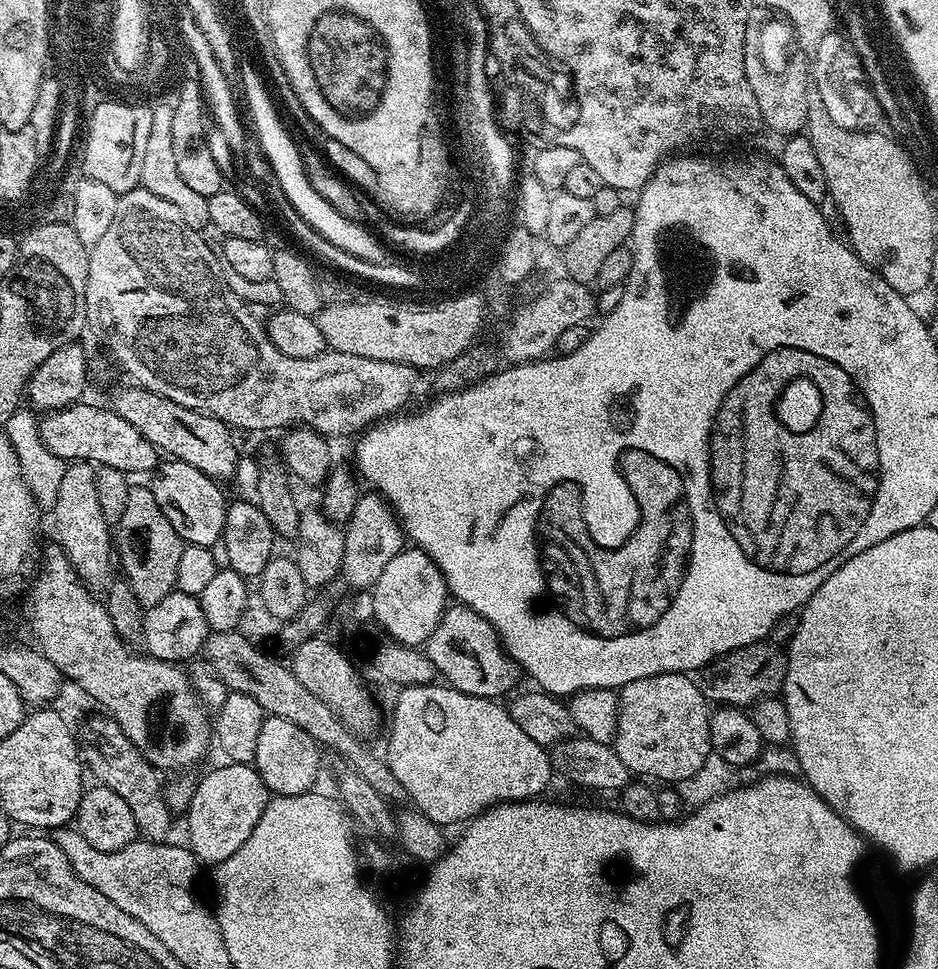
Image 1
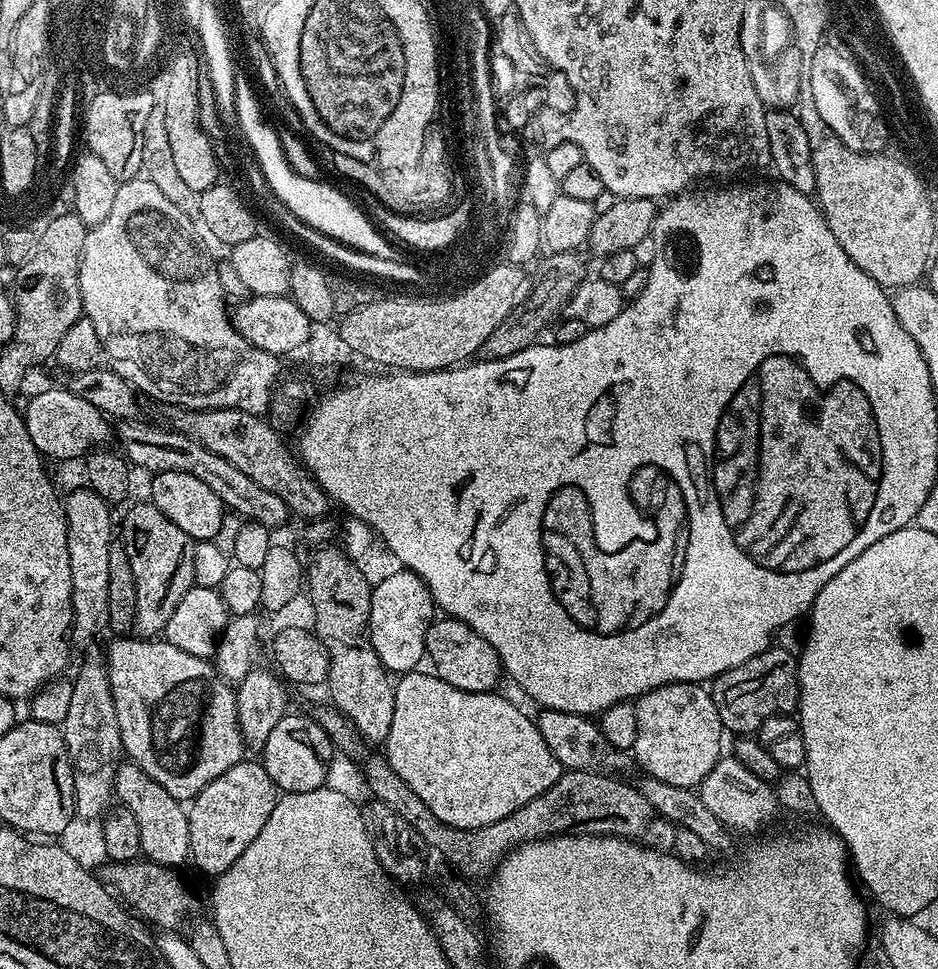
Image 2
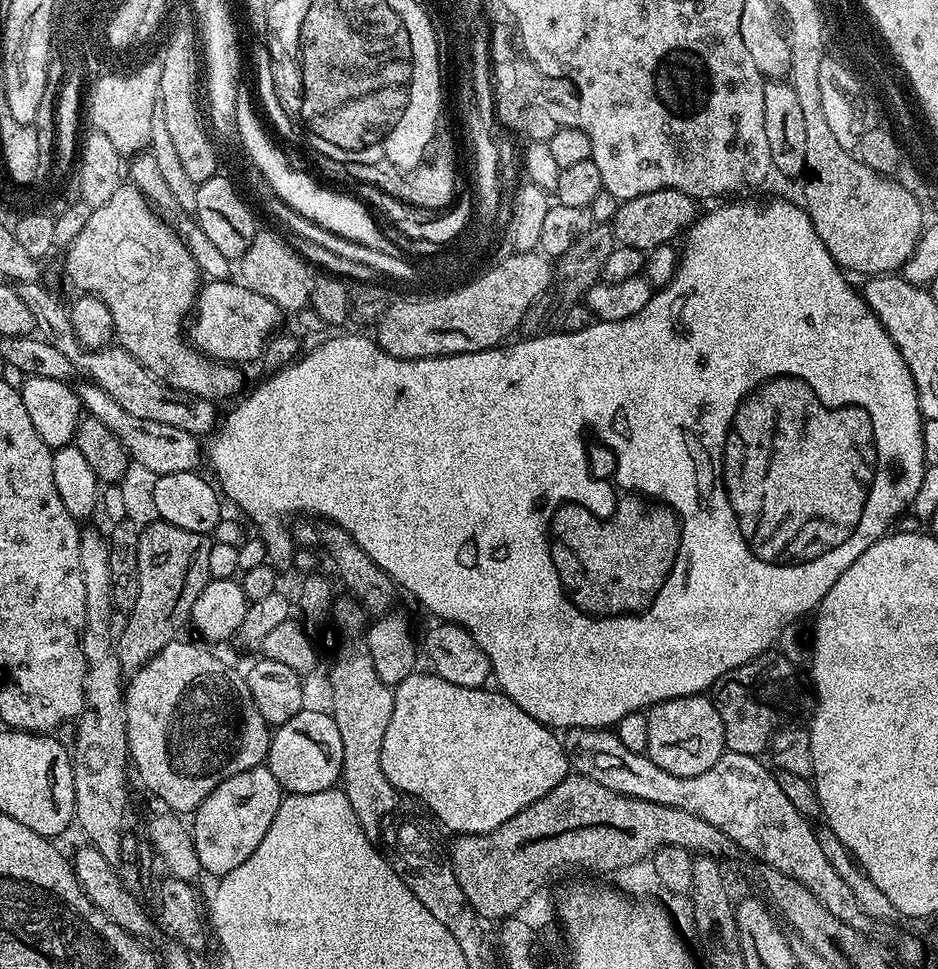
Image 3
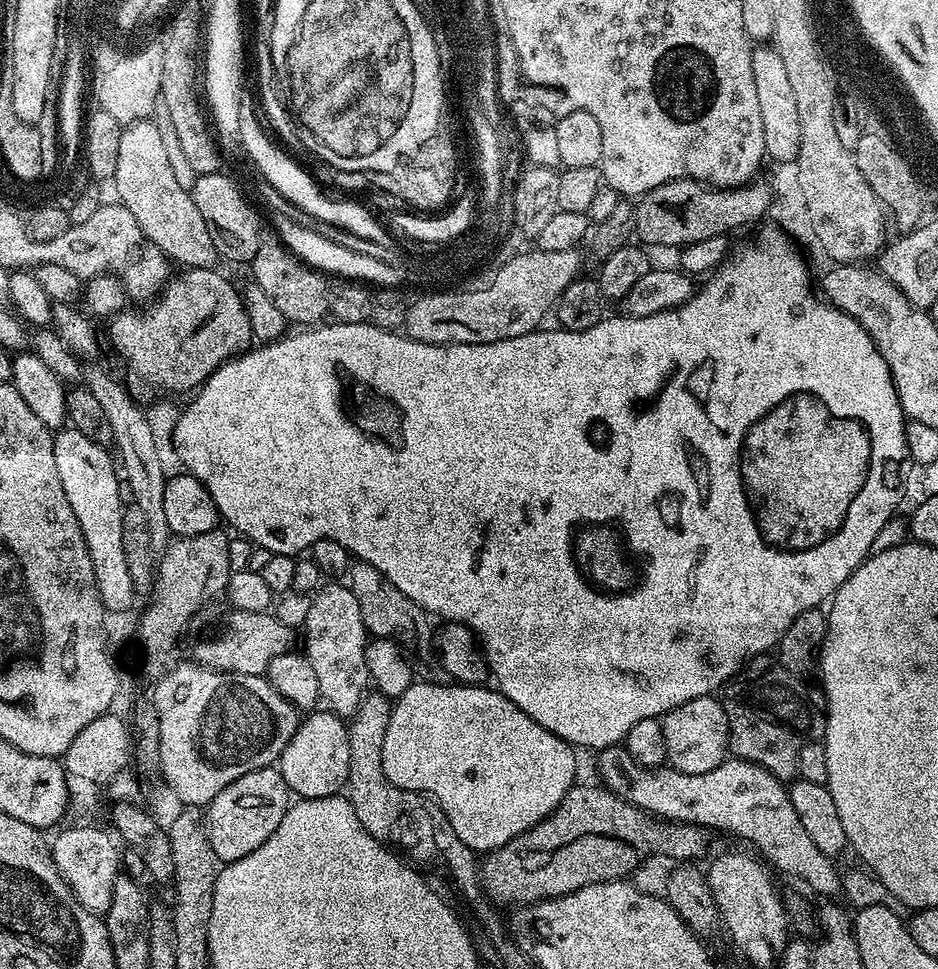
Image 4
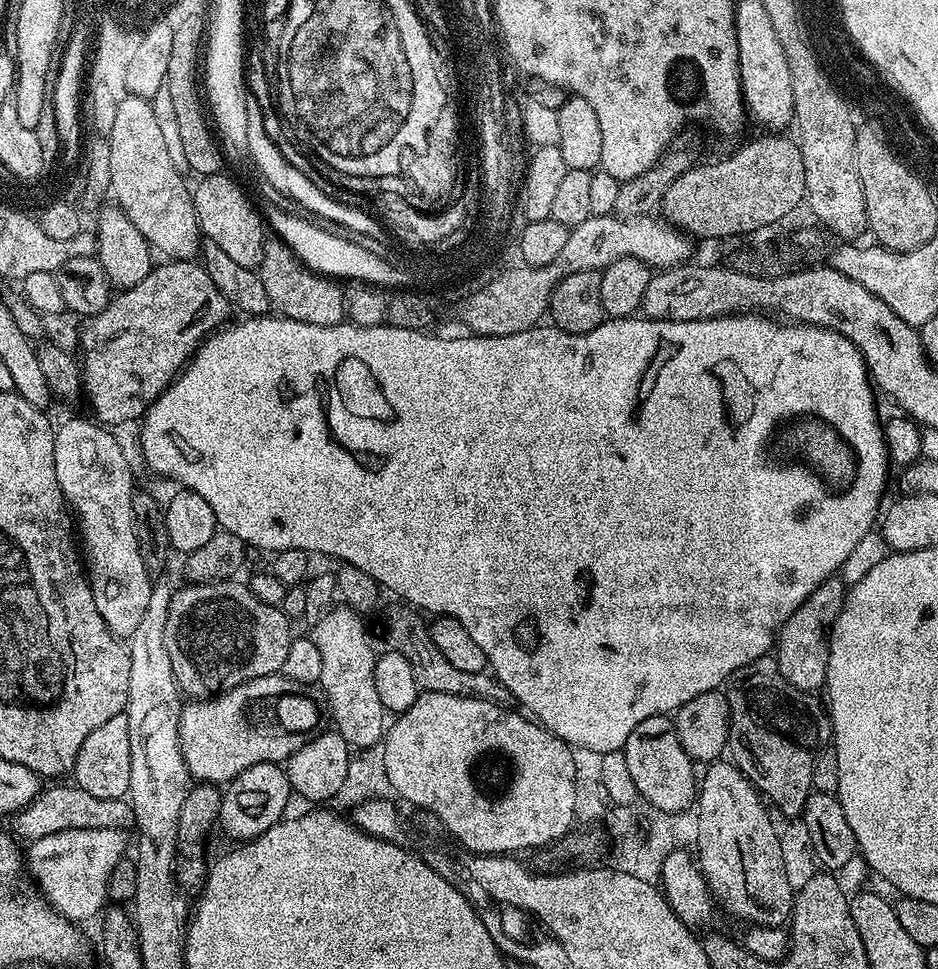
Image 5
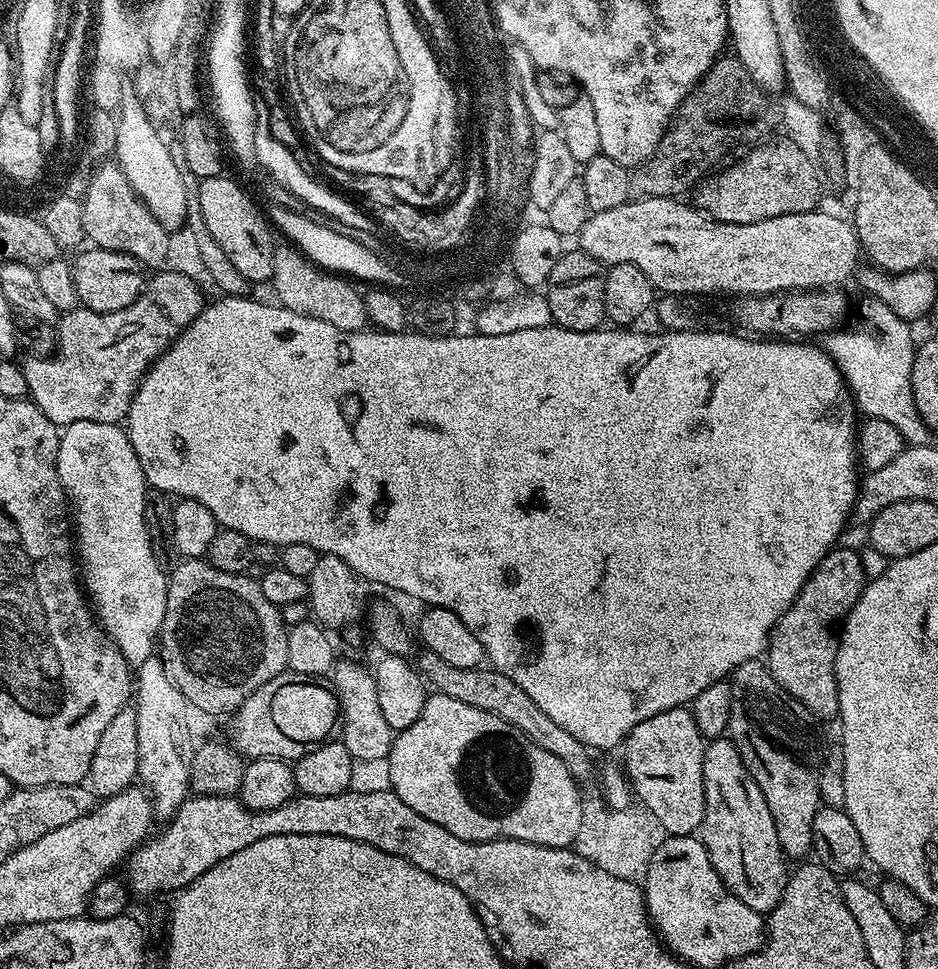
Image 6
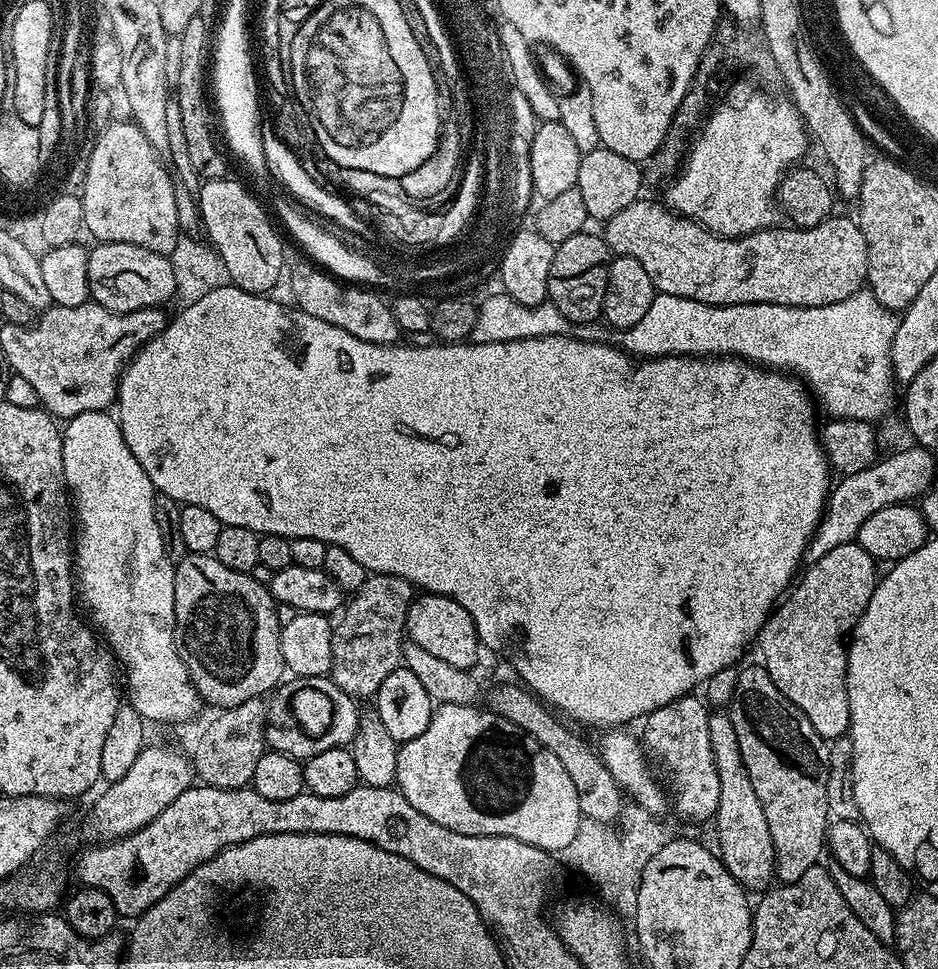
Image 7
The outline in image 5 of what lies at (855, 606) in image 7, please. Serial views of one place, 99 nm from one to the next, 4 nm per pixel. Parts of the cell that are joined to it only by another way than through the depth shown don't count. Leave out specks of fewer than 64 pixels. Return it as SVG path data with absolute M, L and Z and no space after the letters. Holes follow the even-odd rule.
M834 575L822 582L822 586L794 610L792 617L781 624L774 640L774 659L782 678L786 678L790 686L809 694L815 693L815 688L823 689L828 678L828 633L842 610L846 595L846 584L840 579Z

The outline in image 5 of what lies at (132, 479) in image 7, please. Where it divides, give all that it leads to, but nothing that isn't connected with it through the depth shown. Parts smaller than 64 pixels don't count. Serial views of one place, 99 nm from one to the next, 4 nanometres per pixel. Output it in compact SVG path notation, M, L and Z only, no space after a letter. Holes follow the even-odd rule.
M68 420L61 428L59 425L55 429L54 470L58 474L58 486L62 486L62 494L78 525L78 536L86 557L86 575L94 594L94 606L98 606L102 622L106 622L106 626L116 637L128 638L138 622L142 622L142 614L146 614L146 604L150 602L154 580L148 570L149 561L143 556L145 553L137 531L138 515L132 509L134 487L132 488L132 468L128 465L128 456L124 453L123 446L108 433L111 431L107 427L88 420Z

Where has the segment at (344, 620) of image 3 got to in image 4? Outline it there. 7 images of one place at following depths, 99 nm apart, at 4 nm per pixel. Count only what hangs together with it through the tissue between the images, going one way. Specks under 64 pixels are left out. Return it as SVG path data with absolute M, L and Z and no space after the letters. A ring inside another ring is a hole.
M368 694L350 717L350 770L346 795L354 806L354 814L358 814L358 822L362 822L375 840L385 846L395 846L409 861L425 864L428 868L444 868L445 874L464 895L465 902L472 904L482 896L477 853L454 834L454 826L450 826L446 814L434 800L419 792L403 792L382 770L382 742L386 742L386 726L391 713L389 697Z

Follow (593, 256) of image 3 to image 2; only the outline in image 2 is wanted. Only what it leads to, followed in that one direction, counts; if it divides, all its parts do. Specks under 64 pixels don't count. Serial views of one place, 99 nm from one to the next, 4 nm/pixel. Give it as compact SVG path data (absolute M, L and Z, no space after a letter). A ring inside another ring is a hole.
M553 252L544 264L544 273L540 276L536 288L530 291L528 304L518 306L515 314L502 318L502 323L482 342L478 353L481 360L501 360L510 354L518 354L518 350L526 350L531 344L537 343L540 336L549 331L561 319L564 307L570 302L574 290L586 278L584 260L580 252Z

